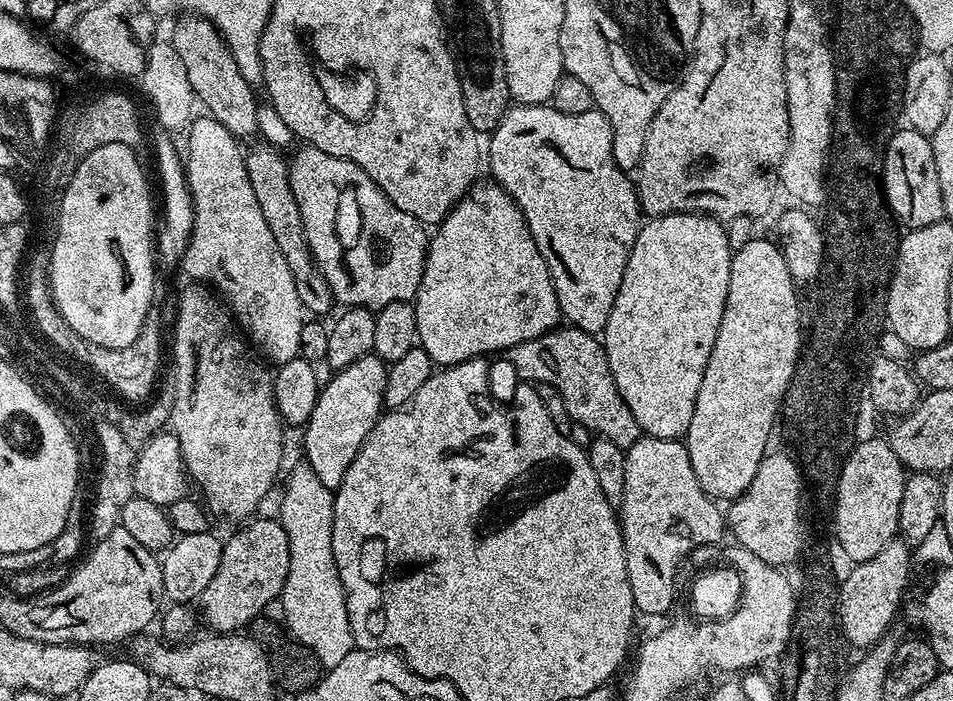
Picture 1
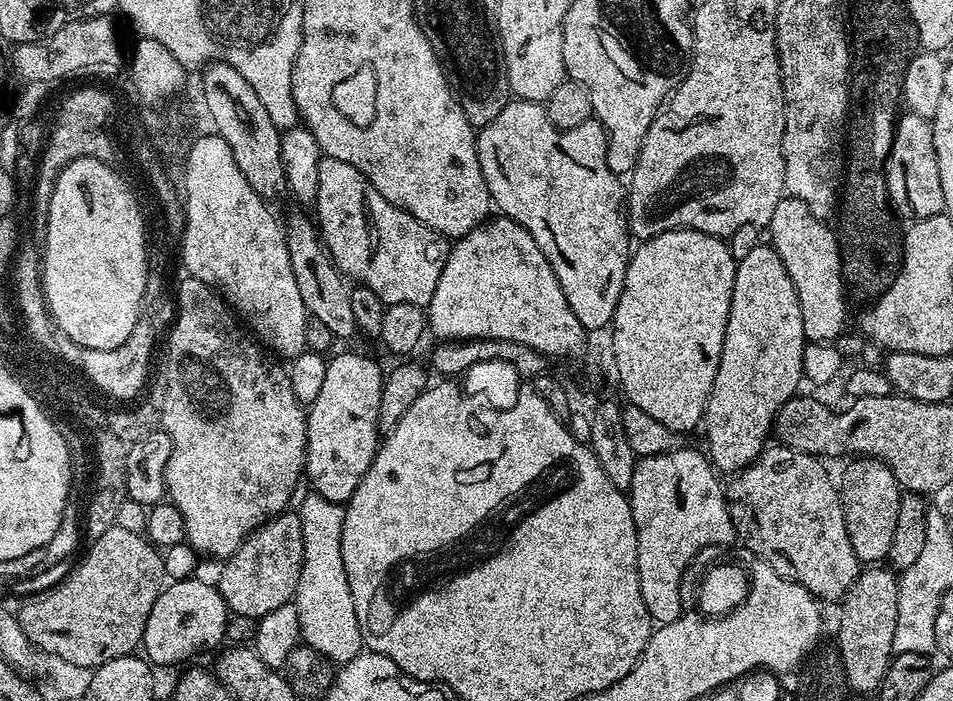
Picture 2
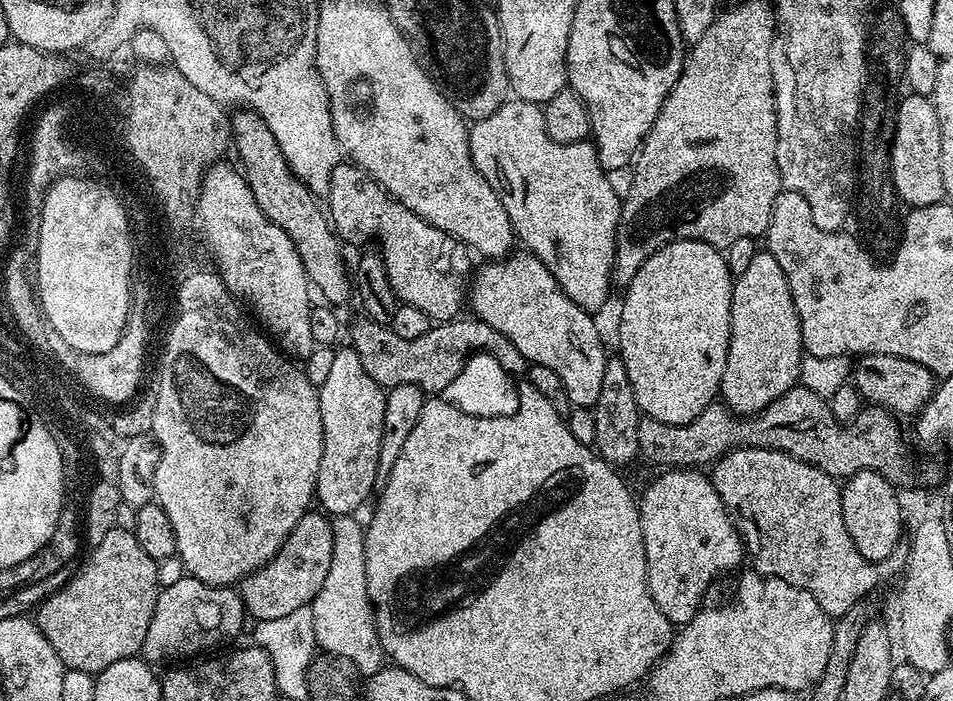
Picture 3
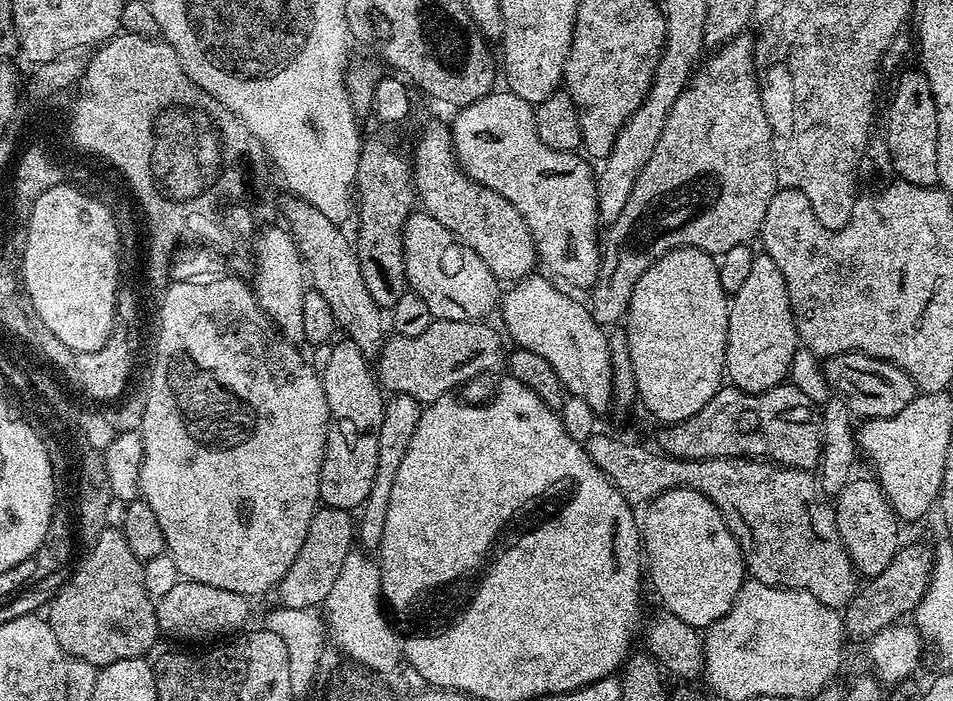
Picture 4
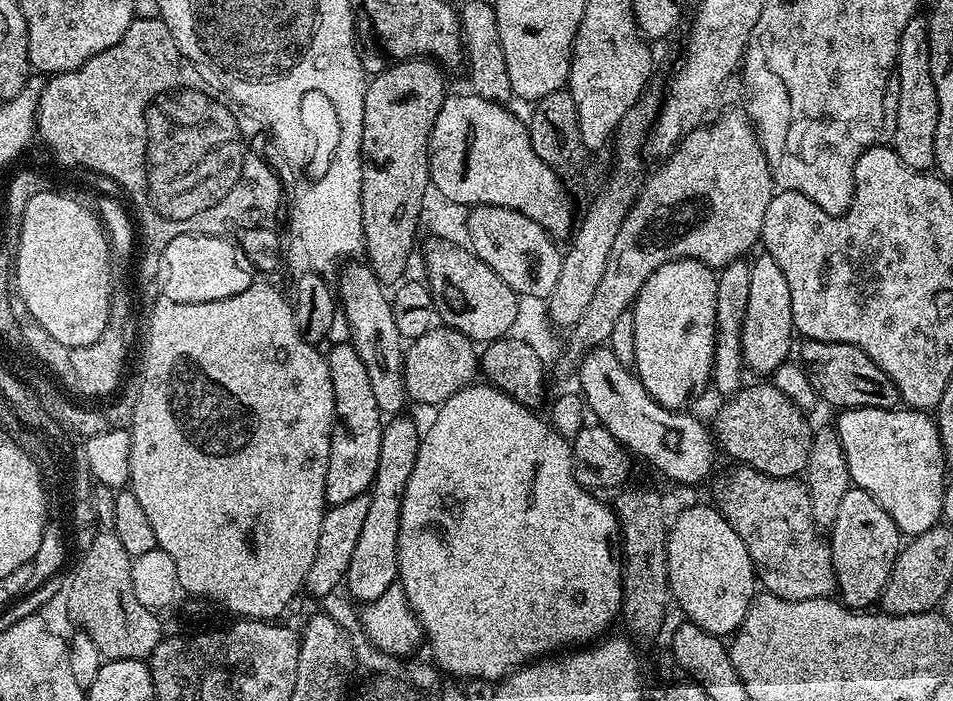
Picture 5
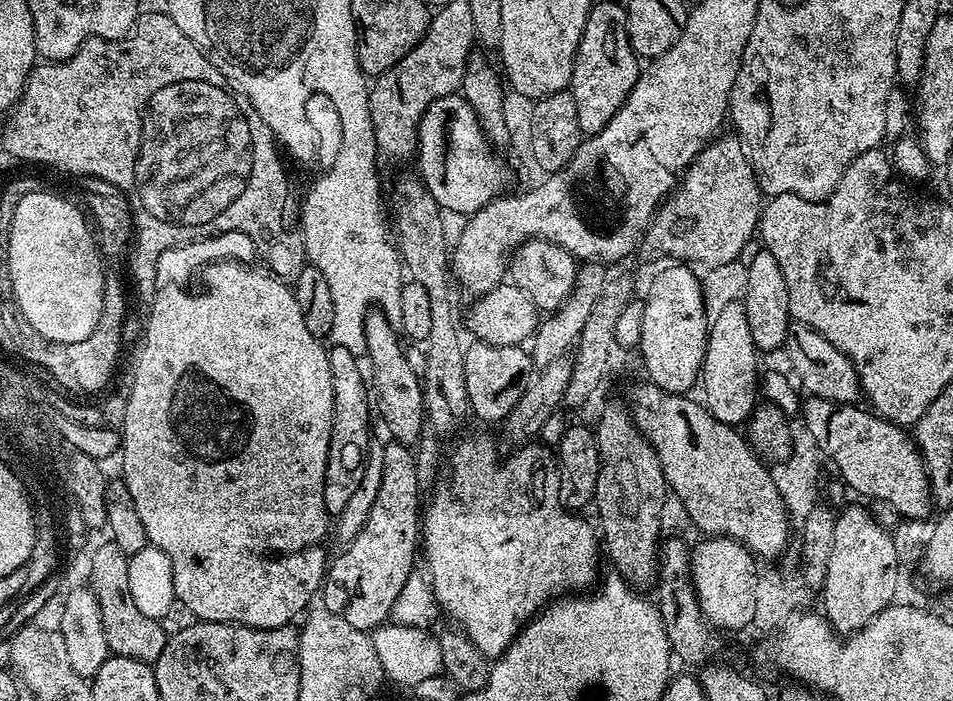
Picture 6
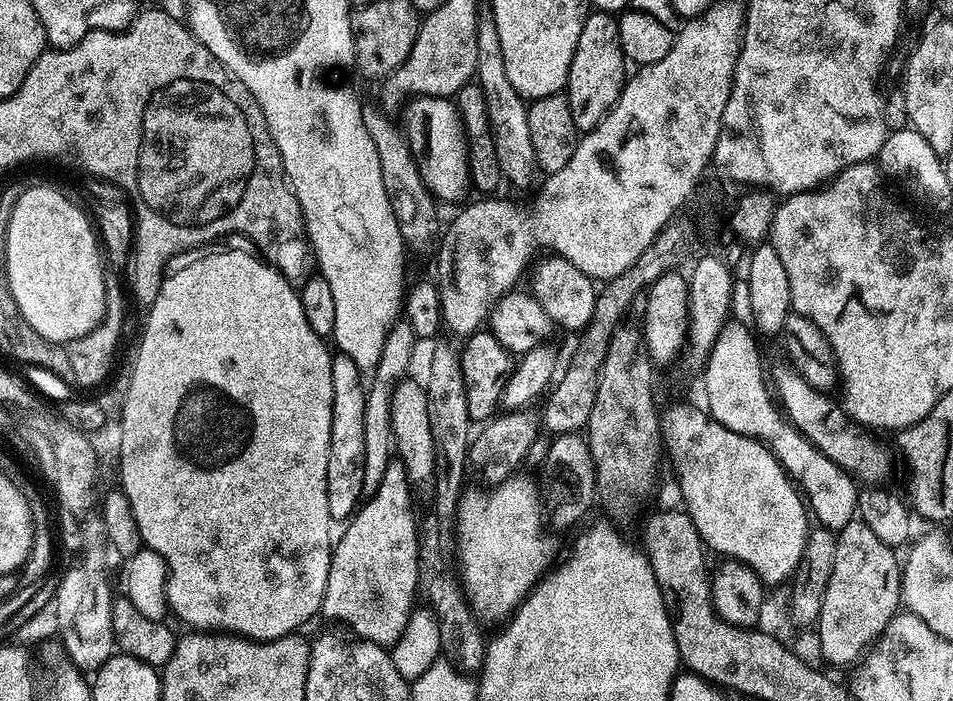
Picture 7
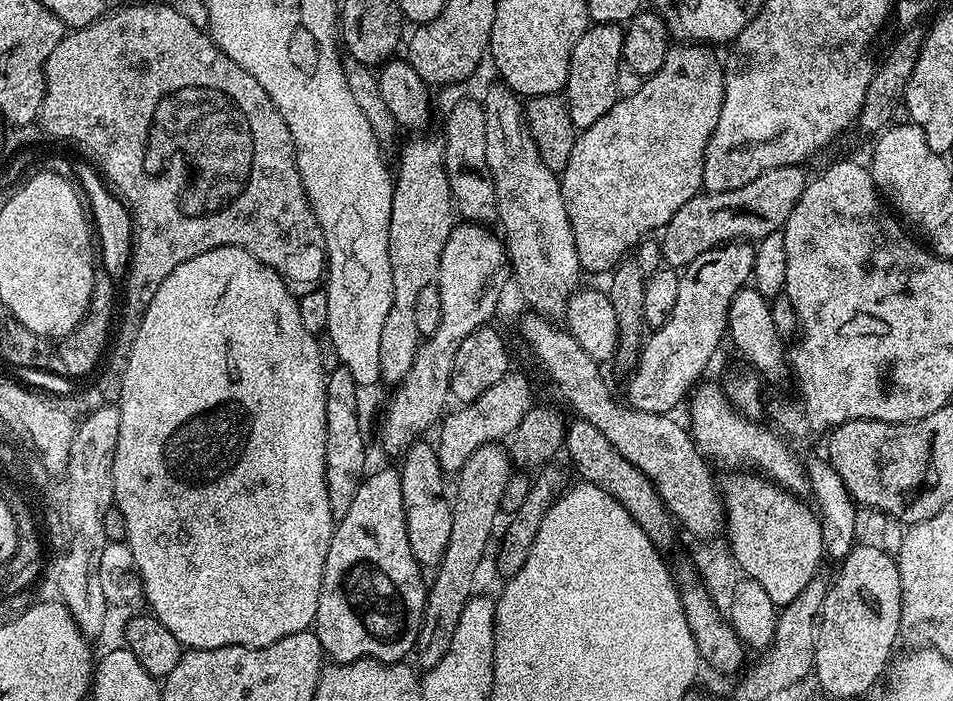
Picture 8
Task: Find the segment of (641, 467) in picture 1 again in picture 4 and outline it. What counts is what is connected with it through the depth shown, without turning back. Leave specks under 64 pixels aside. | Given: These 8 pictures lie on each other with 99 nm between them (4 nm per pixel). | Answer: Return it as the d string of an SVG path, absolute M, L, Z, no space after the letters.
M693 488L666 490L647 505L646 511L648 525L645 523L642 528L642 548L646 553L647 575L652 575L652 584L671 615L682 618L694 629L707 630L734 607L746 579L746 557L736 536L728 529L720 509Z

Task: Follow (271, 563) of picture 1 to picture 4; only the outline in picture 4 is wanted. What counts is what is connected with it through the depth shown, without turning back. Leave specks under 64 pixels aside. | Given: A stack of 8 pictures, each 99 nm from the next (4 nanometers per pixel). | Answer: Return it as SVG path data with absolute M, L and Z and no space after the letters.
M317 508L306 534L306 542L302 542L302 550L298 550L298 558L294 558L290 570L280 579L279 603L285 608L323 605L330 590L334 590L334 582L338 582L338 574L342 574L342 562L346 562L346 554L353 550L353 513L346 508Z

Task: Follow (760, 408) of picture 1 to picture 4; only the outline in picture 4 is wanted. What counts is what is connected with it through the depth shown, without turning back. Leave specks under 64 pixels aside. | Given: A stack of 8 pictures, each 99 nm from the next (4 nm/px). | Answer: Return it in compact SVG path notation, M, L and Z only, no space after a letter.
M757 254L750 275L742 286L731 297L728 306L728 345L724 355L724 371L731 387L741 388L744 392L768 392L789 379L791 363L794 362L798 349L796 335L796 319L792 316L790 298L786 290L786 282L782 278L782 270L774 266L774 258L766 254Z

